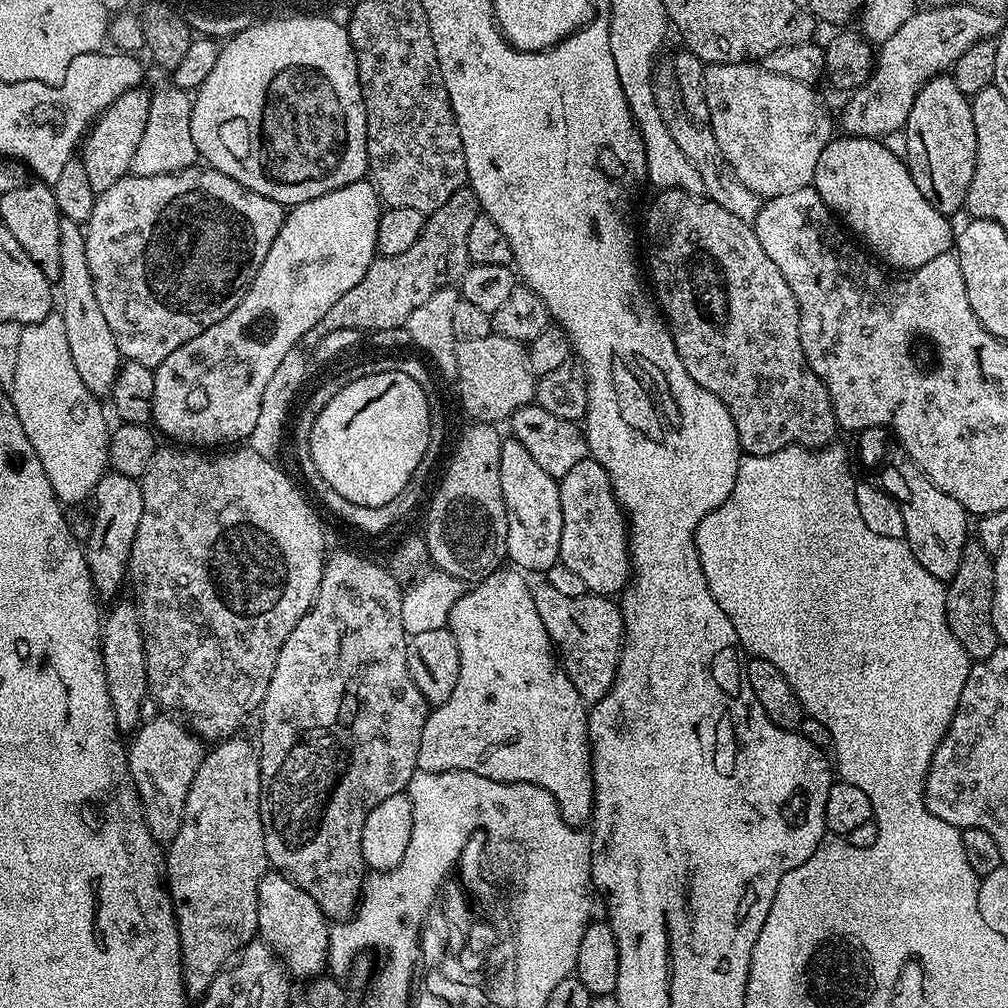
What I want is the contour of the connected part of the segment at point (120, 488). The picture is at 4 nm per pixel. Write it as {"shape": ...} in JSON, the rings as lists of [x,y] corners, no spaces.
{"shape":[[[105,471],[94,493],[96,509],[91,509],[91,528],[87,543],[83,545],[84,557],[88,559],[88,569],[92,584],[96,587],[101,601],[112,602],[117,599],[120,587],[126,584],[128,559],[138,530],[138,518],[142,518],[142,490],[139,479],[124,476],[120,472]]]}

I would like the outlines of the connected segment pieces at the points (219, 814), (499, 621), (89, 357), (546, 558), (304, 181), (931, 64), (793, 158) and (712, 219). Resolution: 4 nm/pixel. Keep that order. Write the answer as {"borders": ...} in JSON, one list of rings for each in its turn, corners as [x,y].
{"borders":[[[[237,734],[209,748],[212,749],[203,753],[194,782],[190,782],[182,826],[178,826],[178,834],[167,845],[164,861],[168,897],[172,899],[178,926],[184,990],[192,998],[203,996],[216,975],[257,935],[258,882],[270,868],[260,817],[262,756],[257,745],[255,748],[243,734]]],[[[508,566],[501,567],[499,572],[491,572],[485,580],[473,583],[450,610],[447,627],[458,642],[460,677],[458,684],[454,686],[454,694],[450,694],[450,698],[446,698],[444,704],[435,705],[429,711],[428,721],[424,724],[420,739],[418,768],[421,772],[473,772],[482,774],[482,778],[490,778],[494,782],[503,784],[526,782],[534,786],[542,786],[542,790],[549,792],[558,802],[560,816],[567,824],[584,826],[591,821],[592,808],[596,804],[594,802],[594,778],[592,777],[592,746],[588,742],[589,709],[586,707],[585,700],[578,694],[578,690],[574,690],[574,682],[570,682],[570,678],[564,673],[557,653],[554,651],[553,642],[546,634],[546,626],[542,626],[542,618],[538,618],[538,606],[534,606],[532,588],[523,578],[525,579],[519,571]]],[[[61,219],[60,222],[60,261],[62,270],[58,283],[58,300],[64,305],[61,308],[59,305],[58,314],[62,322],[66,322],[66,343],[70,345],[70,358],[74,358],[74,370],[78,370],[78,378],[86,382],[86,390],[93,392],[97,398],[104,398],[112,391],[122,357],[118,342],[114,342],[114,334],[94,294],[90,262],[86,262],[84,228],[72,220]]],[[[511,438],[502,439],[498,475],[502,478],[502,498],[506,502],[507,559],[525,573],[546,574],[558,563],[562,542],[562,502],[557,477],[546,474],[522,442]]],[[[324,14],[299,15],[294,20],[287,20],[278,26],[256,24],[233,35],[221,47],[218,62],[214,62],[214,70],[210,70],[210,74],[206,74],[206,82],[202,82],[199,88],[195,89],[192,101],[190,134],[194,138],[197,157],[215,172],[226,174],[226,178],[234,178],[234,182],[254,190],[254,194],[262,194],[285,206],[310,202],[310,198],[330,194],[330,190],[350,186],[368,176],[368,127],[366,126],[366,110],[360,89],[356,55],[348,37],[347,27],[341,21],[339,24],[338,21],[327,20],[326,17],[328,16]]],[[[954,2],[941,8],[921,7],[879,45],[868,81],[845,99],[849,100],[844,104],[840,120],[838,116],[839,127],[841,124],[844,127],[841,129],[850,136],[888,138],[884,136],[899,133],[908,121],[918,90],[922,90],[930,78],[947,73],[976,40],[999,37],[1004,27],[1004,16],[977,12],[968,2]]],[[[721,62],[705,67],[704,89],[708,107],[707,123],[714,138],[718,138],[718,146],[728,159],[737,180],[742,181],[761,198],[790,194],[790,190],[802,190],[812,184],[818,157],[834,138],[833,117],[832,120],[828,117],[828,112],[813,85],[794,82],[794,78],[774,74],[756,62]]],[[[665,188],[657,191],[655,195],[656,197],[653,198],[652,205],[648,208],[648,217],[644,220],[644,232],[648,235],[648,264],[646,260],[646,268],[647,271],[648,268],[652,271],[650,284],[654,289],[654,296],[658,301],[658,307],[671,331],[672,341],[678,350],[678,358],[682,358],[682,366],[686,366],[686,374],[690,374],[690,378],[694,378],[694,382],[698,382],[698,386],[710,390],[710,394],[714,394],[714,398],[718,398],[722,402],[722,406],[726,406],[726,410],[730,410],[730,418],[734,418],[734,430],[738,430],[738,442],[740,443],[741,453],[750,456],[765,456],[766,454],[774,454],[791,444],[799,444],[801,448],[810,449],[831,445],[835,441],[832,439],[835,438],[836,432],[838,433],[838,425],[832,413],[830,394],[826,390],[826,386],[818,378],[818,374],[814,374],[814,370],[810,370],[810,366],[806,362],[806,354],[802,350],[802,342],[800,341],[800,311],[798,310],[798,302],[794,298],[794,290],[790,290],[790,282],[786,282],[786,278],[782,278],[782,270],[778,270],[778,266],[774,266],[774,262],[770,262],[770,258],[766,255],[766,250],[762,250],[762,242],[758,242],[755,227],[747,220],[734,218],[734,214],[730,214],[730,210],[722,210],[722,206],[718,206],[718,202],[708,199],[705,195],[695,196],[689,192],[684,192],[680,188]]]]}

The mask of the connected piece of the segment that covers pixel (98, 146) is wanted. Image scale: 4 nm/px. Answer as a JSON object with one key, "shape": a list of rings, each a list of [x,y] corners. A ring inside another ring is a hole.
{"shape":[[[144,86],[127,89],[105,112],[96,117],[83,137],[78,158],[84,163],[90,186],[94,186],[97,194],[129,175],[134,150],[138,150],[138,142],[142,142],[142,134],[146,134],[146,118],[150,118],[152,98],[149,89],[146,89]]]}

